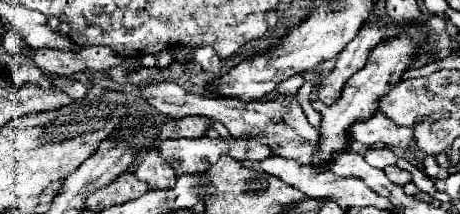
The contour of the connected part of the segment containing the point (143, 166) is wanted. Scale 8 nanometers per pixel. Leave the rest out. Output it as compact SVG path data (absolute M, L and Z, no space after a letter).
M154 147L144 149L138 155L140 155L140 163L134 175L140 181L146 181L150 189L172 189L174 187L176 173L170 169L166 161L162 161L162 155L154 151Z

